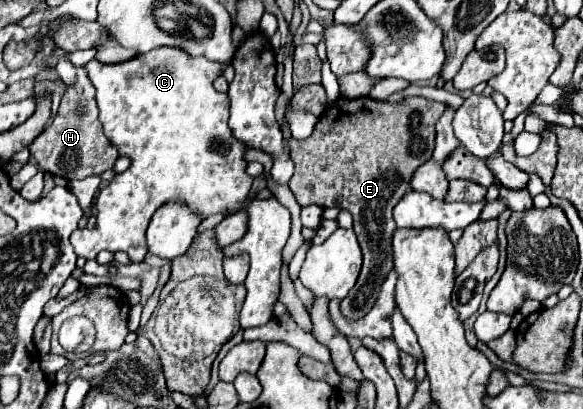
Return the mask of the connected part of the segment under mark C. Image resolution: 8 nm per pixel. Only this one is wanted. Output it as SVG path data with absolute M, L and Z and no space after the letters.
M157 48L139 58L123 64L101 64L91 60L85 64L85 72L97 90L99 120L105 128L107 138L119 148L121 156L129 156L131 168L123 174L115 174L111 184L99 192L97 216L93 228L75 230L71 234L71 244L77 256L95 258L101 250L127 252L133 262L143 262L148 247L145 232L153 212L173 198L181 198L191 210L201 216L211 216L217 212L237 212L245 206L247 194L251 190L253 178L245 174L247 162L243 160L245 146L229 134L227 114L229 98L213 88L213 80L221 76L227 64L211 62L207 58L189 58L177 48Z

